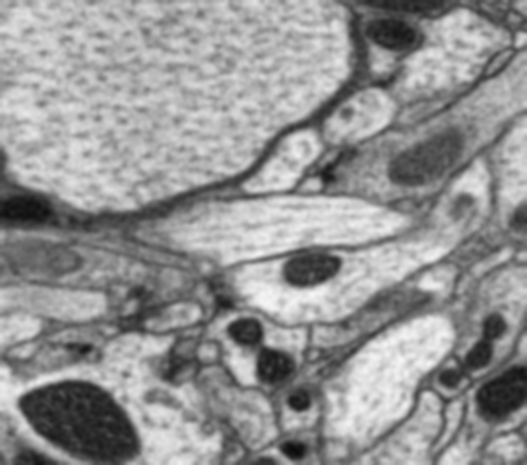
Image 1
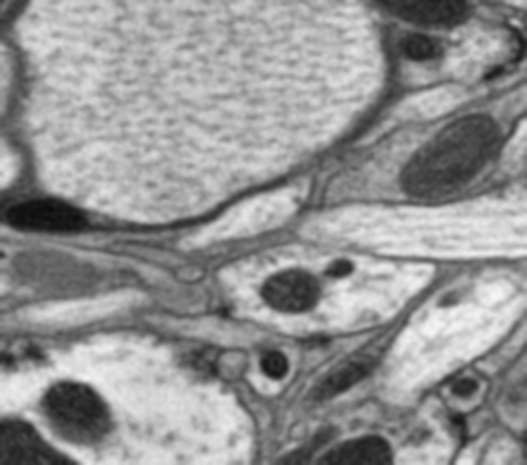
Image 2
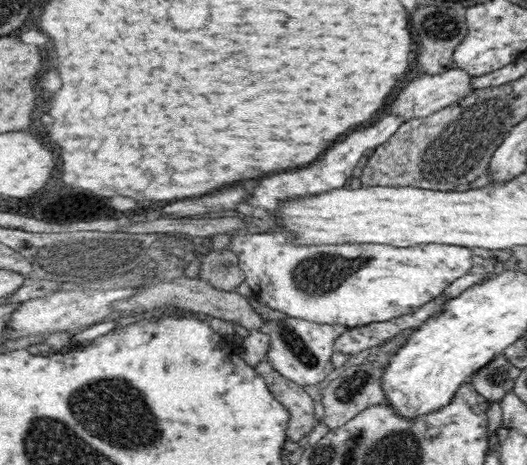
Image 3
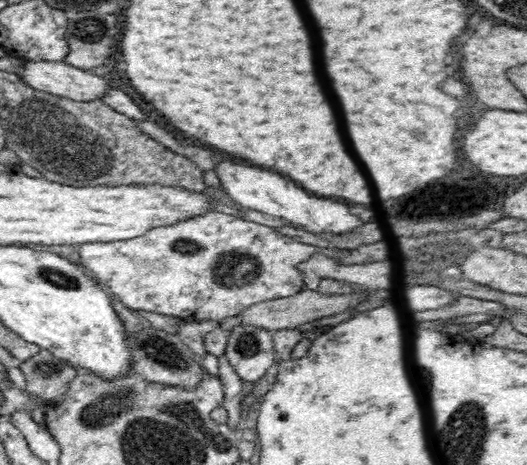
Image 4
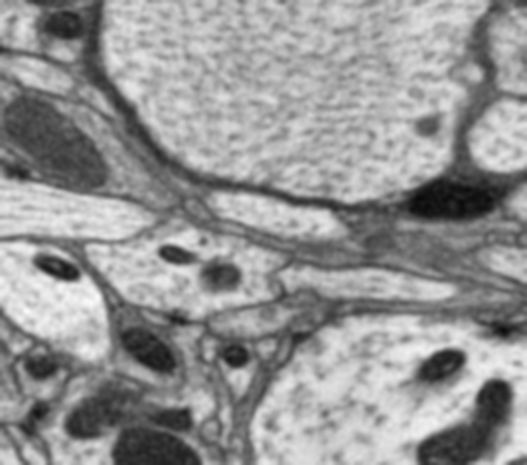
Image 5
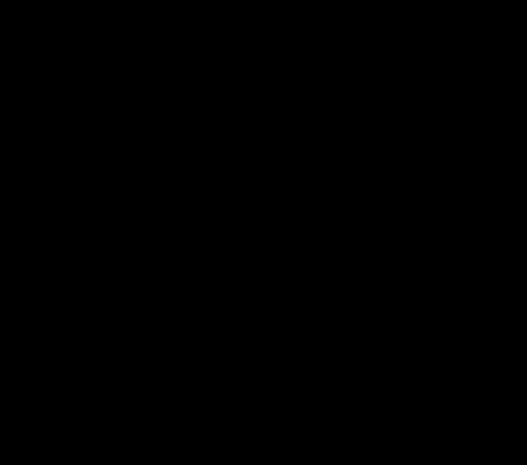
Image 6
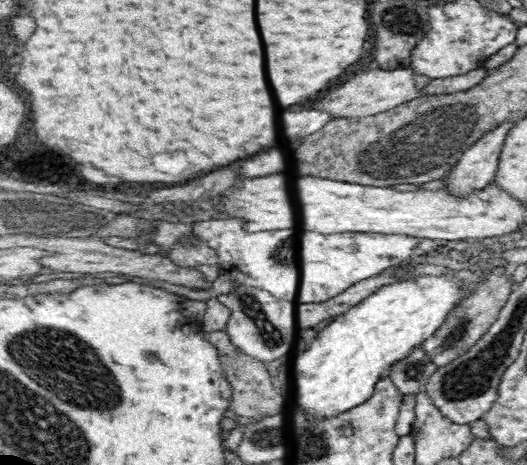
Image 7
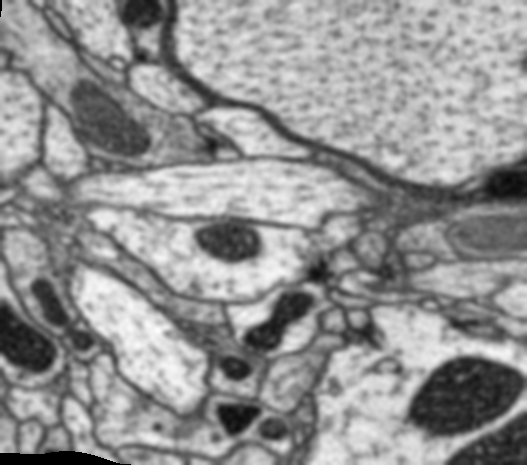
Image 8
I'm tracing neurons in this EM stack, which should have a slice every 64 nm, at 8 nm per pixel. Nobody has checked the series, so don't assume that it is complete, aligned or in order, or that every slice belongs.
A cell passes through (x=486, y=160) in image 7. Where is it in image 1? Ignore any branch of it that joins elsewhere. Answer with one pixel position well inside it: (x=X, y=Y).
(x=326, y=285)

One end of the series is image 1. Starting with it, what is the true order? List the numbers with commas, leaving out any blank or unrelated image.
1, 8, 7, 3, 2, 4, 5

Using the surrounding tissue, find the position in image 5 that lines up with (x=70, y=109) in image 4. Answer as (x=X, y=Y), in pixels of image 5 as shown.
(x=63, y=110)

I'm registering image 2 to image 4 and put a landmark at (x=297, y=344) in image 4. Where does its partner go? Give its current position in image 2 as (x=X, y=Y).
(x=225, y=366)

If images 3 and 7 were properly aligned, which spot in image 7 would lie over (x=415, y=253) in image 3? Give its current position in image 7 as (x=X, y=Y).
(x=345, y=241)

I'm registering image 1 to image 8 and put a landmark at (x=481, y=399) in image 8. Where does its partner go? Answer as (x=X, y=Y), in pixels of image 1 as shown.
(x=63, y=421)

